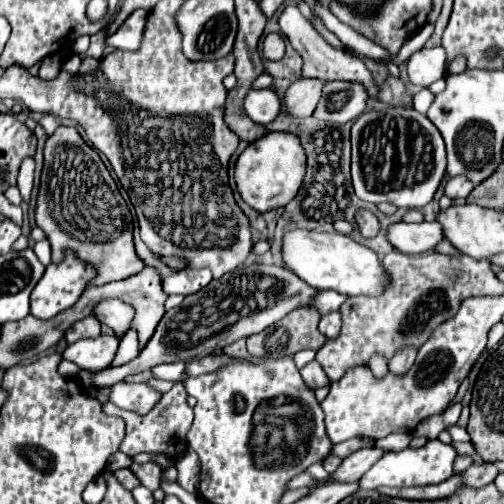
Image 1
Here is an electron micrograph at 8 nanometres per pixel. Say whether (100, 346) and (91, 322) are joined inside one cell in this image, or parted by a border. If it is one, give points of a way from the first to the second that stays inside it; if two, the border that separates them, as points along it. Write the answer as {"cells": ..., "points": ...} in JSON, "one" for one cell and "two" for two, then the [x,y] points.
{"cells":"two","points":[[68,344],[73,344],[75,343],[75,341],[78,341],[79,339],[95,338],[99,337],[99,335],[102,335]]}

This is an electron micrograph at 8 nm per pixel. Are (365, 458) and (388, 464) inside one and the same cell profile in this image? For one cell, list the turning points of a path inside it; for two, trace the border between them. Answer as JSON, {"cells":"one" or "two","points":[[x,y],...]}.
{"cells":"two","points":[[359,482],[363,475],[383,455],[386,455],[386,452]]}

